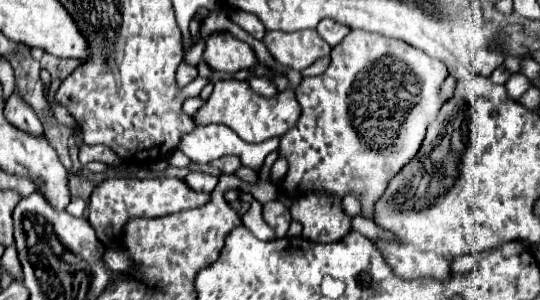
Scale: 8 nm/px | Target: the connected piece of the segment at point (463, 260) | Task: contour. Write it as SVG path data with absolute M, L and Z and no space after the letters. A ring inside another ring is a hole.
M471 254L464 255L458 258L455 258L451 264L451 270L455 273L462 273L468 272L472 269L472 265L469 262L470 260L468 258L473 258Z

